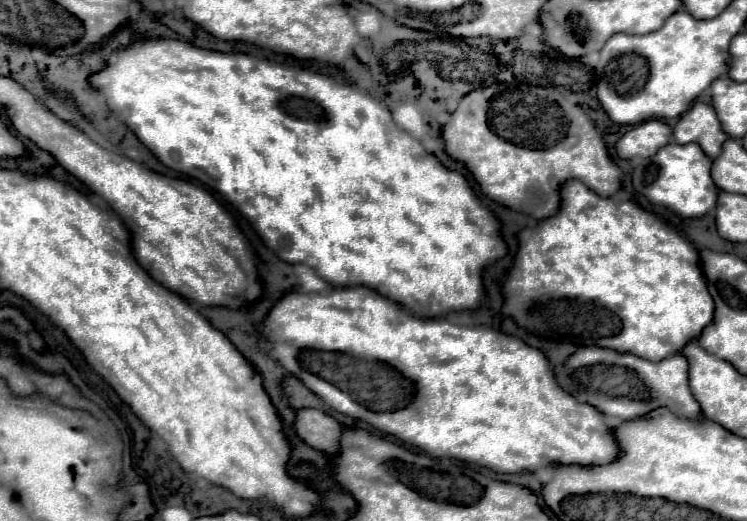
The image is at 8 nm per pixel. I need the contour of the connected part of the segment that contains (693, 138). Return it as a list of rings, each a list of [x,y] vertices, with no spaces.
[[[695,102],[673,126],[673,140],[677,144],[689,144],[695,142],[701,146],[701,150],[713,158],[717,152],[721,152],[721,144],[729,136],[721,132],[721,124],[709,104]]]

